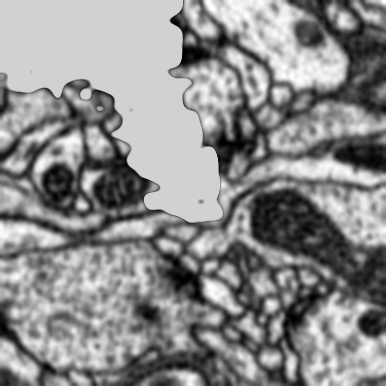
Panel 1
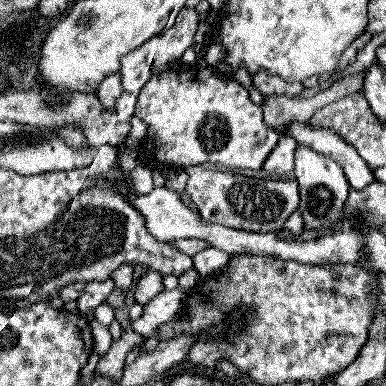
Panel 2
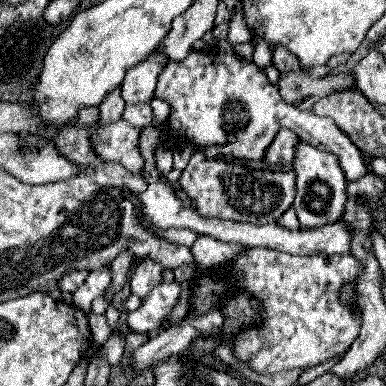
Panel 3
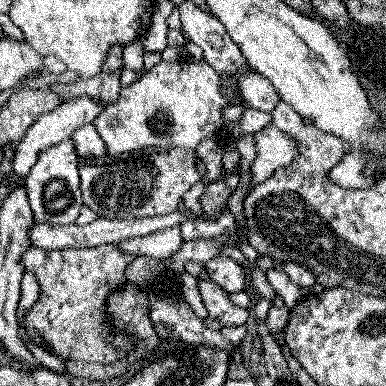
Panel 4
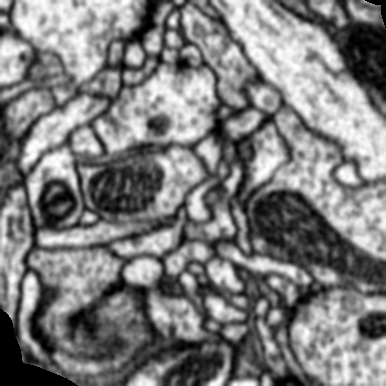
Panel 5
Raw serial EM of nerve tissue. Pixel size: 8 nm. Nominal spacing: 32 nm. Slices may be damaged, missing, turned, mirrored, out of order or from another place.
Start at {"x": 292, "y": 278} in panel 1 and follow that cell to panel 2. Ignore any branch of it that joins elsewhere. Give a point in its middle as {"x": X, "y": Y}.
{"x": 94, "y": 292}

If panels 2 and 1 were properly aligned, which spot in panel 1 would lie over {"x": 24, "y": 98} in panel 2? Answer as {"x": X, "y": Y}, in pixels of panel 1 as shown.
{"x": 369, "y": 112}

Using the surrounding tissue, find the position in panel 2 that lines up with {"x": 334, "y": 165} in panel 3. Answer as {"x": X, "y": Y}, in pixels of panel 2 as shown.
{"x": 337, "y": 174}

